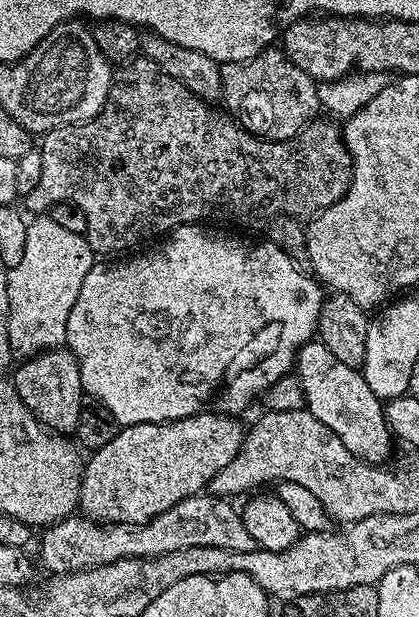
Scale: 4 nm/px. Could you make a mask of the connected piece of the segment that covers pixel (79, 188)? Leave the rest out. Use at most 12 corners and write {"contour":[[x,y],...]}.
{"contour":[[150,58],[43,134],[29,214],[93,254],[233,221],[307,262],[352,157],[265,141]]}

